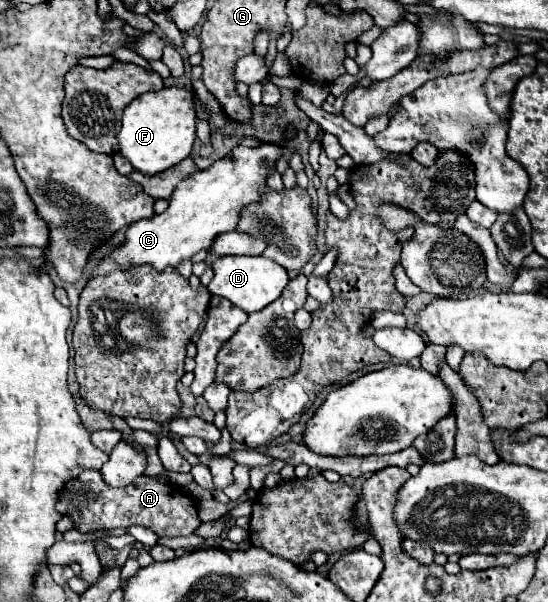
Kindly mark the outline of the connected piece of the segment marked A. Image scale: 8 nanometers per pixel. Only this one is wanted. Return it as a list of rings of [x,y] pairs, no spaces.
[[[85,470],[79,478],[69,480],[63,488],[57,510],[75,522],[79,532],[95,532],[101,528],[127,528],[141,524],[151,528],[157,536],[189,536],[199,528],[195,498],[181,486],[163,482],[159,476],[139,476],[133,484],[123,488],[109,486],[99,470]]]

